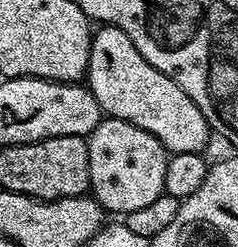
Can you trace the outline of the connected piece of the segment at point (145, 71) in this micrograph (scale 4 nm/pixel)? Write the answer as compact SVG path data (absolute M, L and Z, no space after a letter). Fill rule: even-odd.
M106 24L94 31L87 87L106 117L131 122L131 126L147 130L147 134L159 138L166 152L195 154L206 151L211 129L207 118L203 118L203 110L199 110L167 74L155 70L155 66L135 50L135 42L131 42L123 30Z

